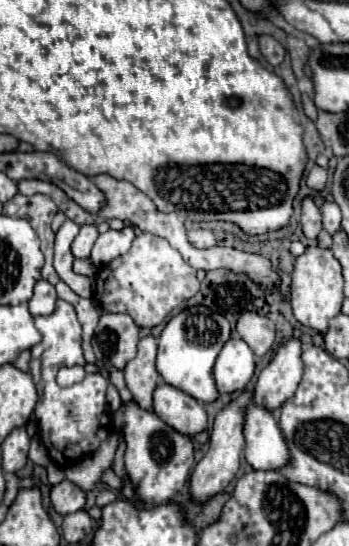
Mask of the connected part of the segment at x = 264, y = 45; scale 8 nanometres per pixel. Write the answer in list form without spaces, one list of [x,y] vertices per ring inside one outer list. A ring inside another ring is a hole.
[[[259,35],[259,49],[271,65],[281,65],[285,57],[285,49],[271,35]]]

